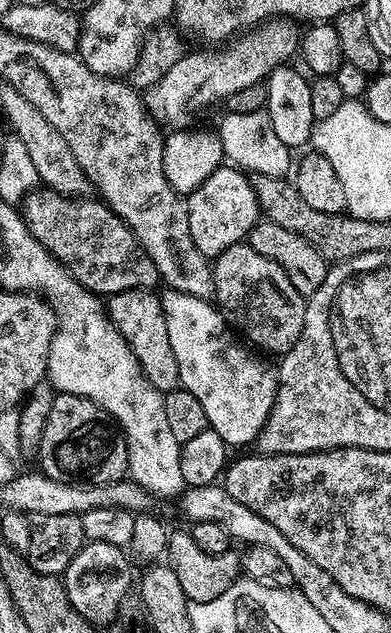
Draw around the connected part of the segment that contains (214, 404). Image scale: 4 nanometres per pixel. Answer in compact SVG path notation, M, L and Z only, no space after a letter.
M165 288L163 292L160 295L161 307L165 311L168 341L171 342L172 353L175 354L177 368L180 369L179 384L183 390L192 393L200 401L200 405L204 407L207 424L211 430L223 437L227 446L253 444L275 403L278 392L278 375L275 366L266 363L263 356L254 352L249 346L241 344L236 337L235 340L227 332L230 327L229 322L211 300L180 293L170 288Z

